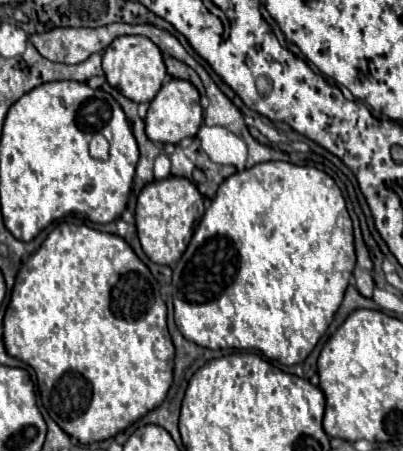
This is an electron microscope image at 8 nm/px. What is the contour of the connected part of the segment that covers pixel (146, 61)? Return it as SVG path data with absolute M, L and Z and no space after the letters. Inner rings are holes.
M118 36L102 56L102 70L108 84L134 102L150 102L168 76L160 48L146 36Z

